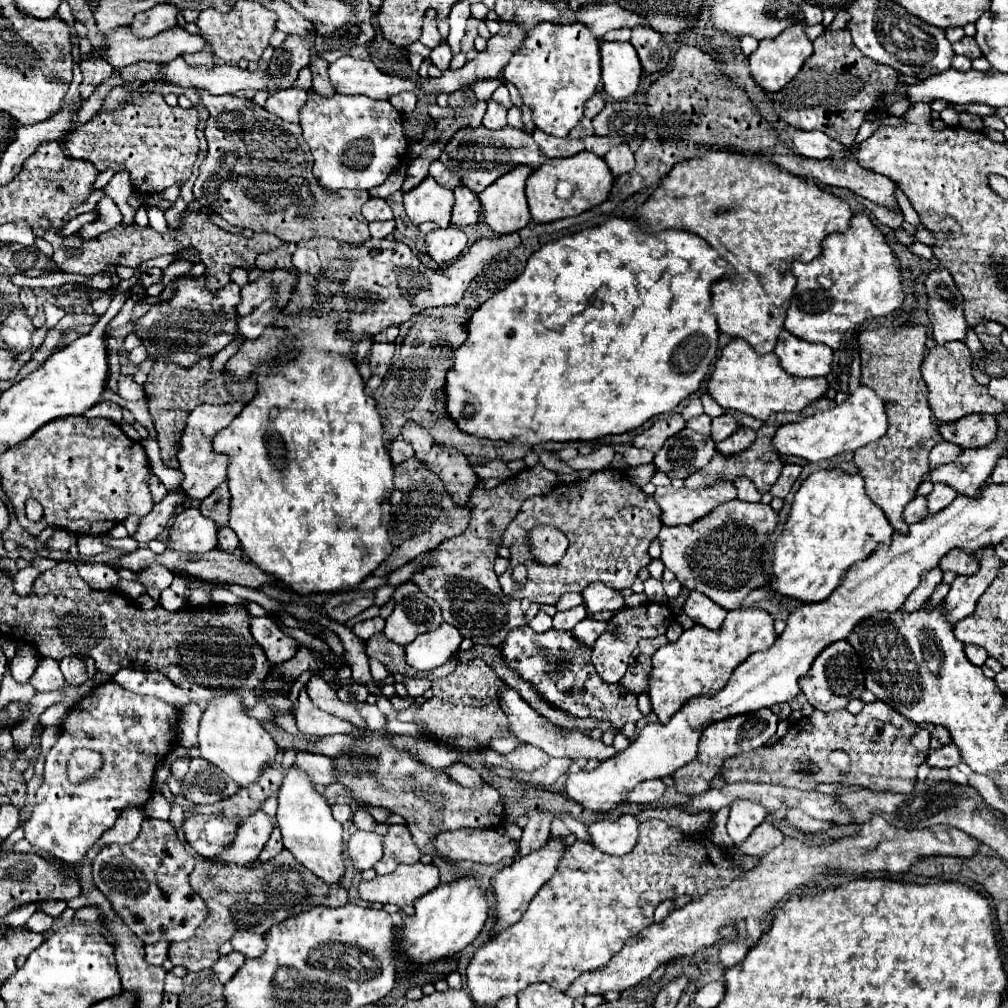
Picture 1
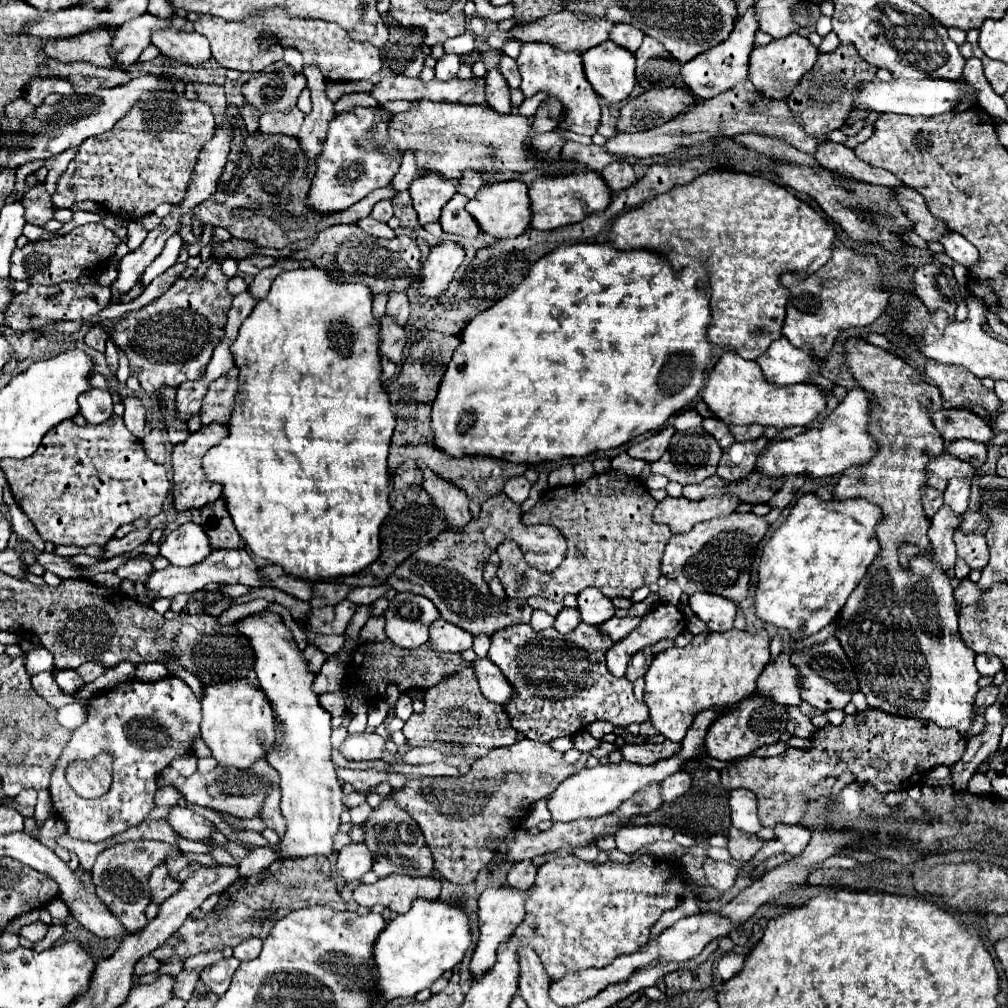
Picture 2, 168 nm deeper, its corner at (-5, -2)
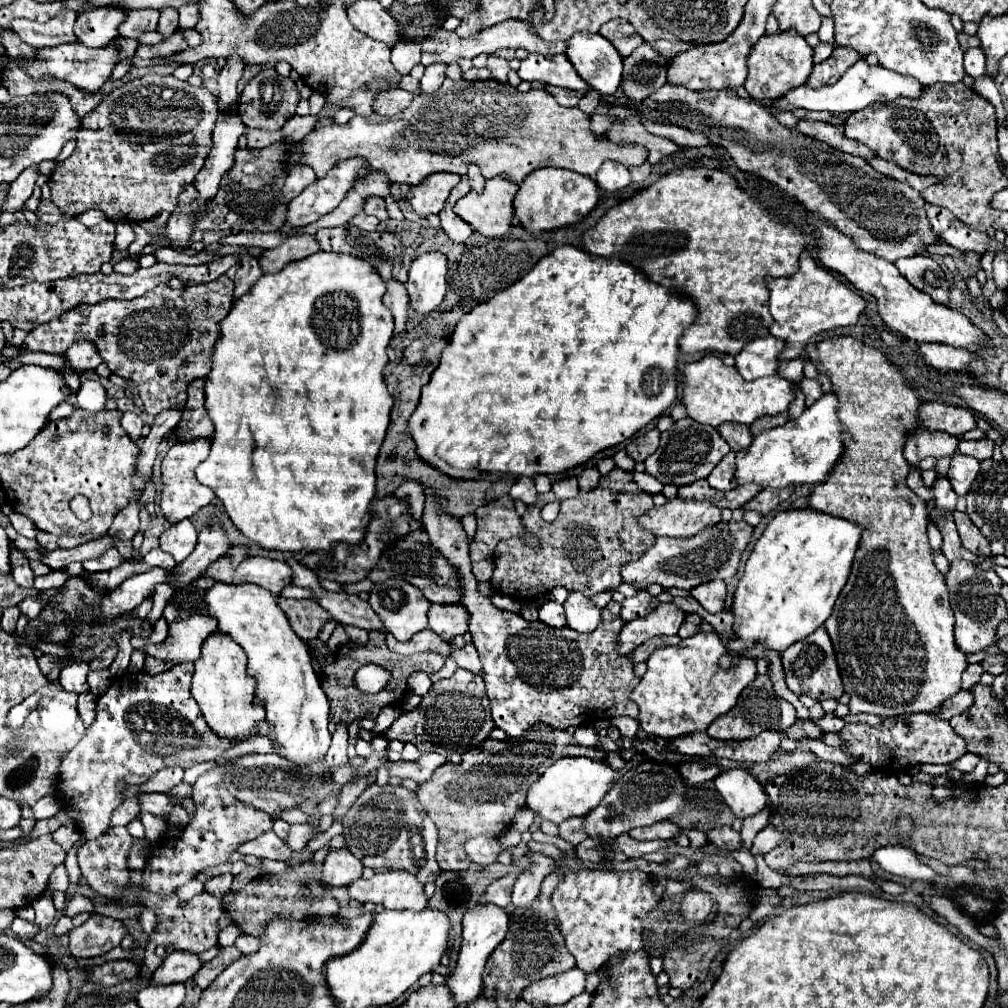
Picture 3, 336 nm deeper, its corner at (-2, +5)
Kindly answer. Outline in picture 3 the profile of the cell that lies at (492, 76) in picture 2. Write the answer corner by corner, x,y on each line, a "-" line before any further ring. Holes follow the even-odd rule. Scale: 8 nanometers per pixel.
490,55
490,57
488,57
488,69
492,71
492,77
494,77
496,81
502,81
502,83
508,81
510,65
508,65
506,59
502,59
502,57
498,57
498,55

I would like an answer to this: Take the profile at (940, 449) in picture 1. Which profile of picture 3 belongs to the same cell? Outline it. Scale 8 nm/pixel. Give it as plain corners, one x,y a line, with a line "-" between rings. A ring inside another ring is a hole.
980,439
980,441
960,441
958,445
962,455
972,455
980,461
990,459
992,457
992,449
994,449
994,441
990,439

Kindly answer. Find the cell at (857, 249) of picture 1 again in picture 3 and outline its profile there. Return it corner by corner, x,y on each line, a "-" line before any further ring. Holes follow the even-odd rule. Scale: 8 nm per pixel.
808,251
800,253
800,269
790,277
766,277
766,285
770,291
770,313
774,323
770,325
770,335
782,339
786,343
780,359
800,357
810,337
834,331
838,327
850,327
858,321
860,313
866,307
866,299
862,299
854,289
840,283
832,273
820,267

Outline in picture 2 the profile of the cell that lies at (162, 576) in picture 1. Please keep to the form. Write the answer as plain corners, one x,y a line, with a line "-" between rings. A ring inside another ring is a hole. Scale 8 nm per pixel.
131,558
125,566
117,568
115,574
117,574
119,578
127,578
127,580
131,580
131,582
137,582
137,580
143,580
143,582
145,582
145,580
153,574
153,566
151,566
151,562
145,560
145,558

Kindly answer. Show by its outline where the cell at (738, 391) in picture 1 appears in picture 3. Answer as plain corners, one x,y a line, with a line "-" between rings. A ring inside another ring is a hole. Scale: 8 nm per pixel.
714,353
704,355
700,361
686,363
682,371
682,403
686,407
686,415
702,425
710,425
718,429
722,423
744,423
752,425
758,417
778,415
788,409
794,399
790,381
774,375
762,377
758,381
744,381
736,367
728,367

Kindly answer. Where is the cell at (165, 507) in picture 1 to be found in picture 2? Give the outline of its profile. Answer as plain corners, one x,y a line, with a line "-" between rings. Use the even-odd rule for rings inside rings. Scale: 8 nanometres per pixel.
145,526
145,528
139,528
139,530
133,530
129,532
125,538
113,538
107,542
105,546
105,556
103,558
113,558
113,556
121,556
121,554
129,554
133,552
137,546
145,544
151,536
151,528

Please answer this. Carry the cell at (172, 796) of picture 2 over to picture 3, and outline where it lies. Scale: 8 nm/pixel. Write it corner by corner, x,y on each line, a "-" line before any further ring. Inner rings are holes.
132,797
132,799
126,799
114,813
112,813
112,819
110,819
110,825
128,825
128,821
132,821
136,815
140,813
140,807
138,807
138,799

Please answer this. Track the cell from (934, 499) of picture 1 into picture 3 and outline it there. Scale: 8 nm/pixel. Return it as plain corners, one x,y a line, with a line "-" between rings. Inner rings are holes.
956,455
952,457
950,463
950,471
948,471
948,479
956,491
956,495
964,497
968,493
968,489
972,487
976,475
980,469
980,461
968,455

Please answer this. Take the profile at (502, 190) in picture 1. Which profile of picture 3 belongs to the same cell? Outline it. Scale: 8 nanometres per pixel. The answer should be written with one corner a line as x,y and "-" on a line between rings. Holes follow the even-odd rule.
504,177
488,179
484,193
466,193
456,201
454,213
486,237
502,237
512,227
512,201
516,191
518,185
506,181

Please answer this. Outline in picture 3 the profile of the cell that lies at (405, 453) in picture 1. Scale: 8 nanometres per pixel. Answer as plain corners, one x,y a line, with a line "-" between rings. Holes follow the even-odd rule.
404,481
398,491
394,493
398,499
406,501
410,505
410,513
422,521
422,511
424,511
424,493
422,487
416,481

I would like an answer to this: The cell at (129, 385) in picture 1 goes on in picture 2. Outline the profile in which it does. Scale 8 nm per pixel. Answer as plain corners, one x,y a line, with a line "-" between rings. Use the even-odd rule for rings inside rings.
127,396
127,398
123,398
123,404
125,404
125,414
123,414
125,426
137,438
143,438
143,428
145,428
145,406
143,406
143,402
137,396

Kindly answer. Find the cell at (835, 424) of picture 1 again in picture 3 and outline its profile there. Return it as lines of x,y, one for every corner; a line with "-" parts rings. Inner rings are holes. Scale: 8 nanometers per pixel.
834,393
822,395
798,419
782,427
762,431
756,435
754,445
736,463
738,485
756,483
762,489
782,489
786,485
816,485
830,475
834,463
842,457
842,423
838,419
838,397

